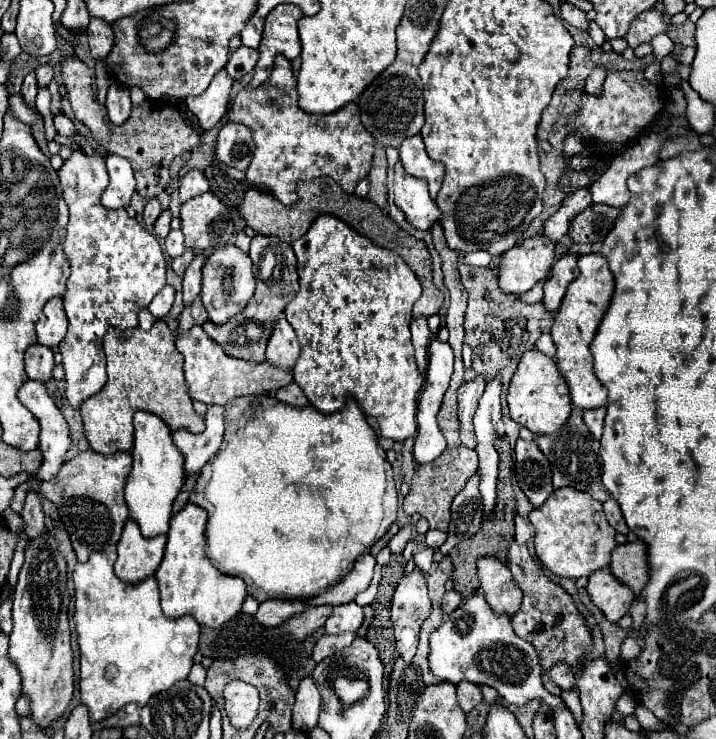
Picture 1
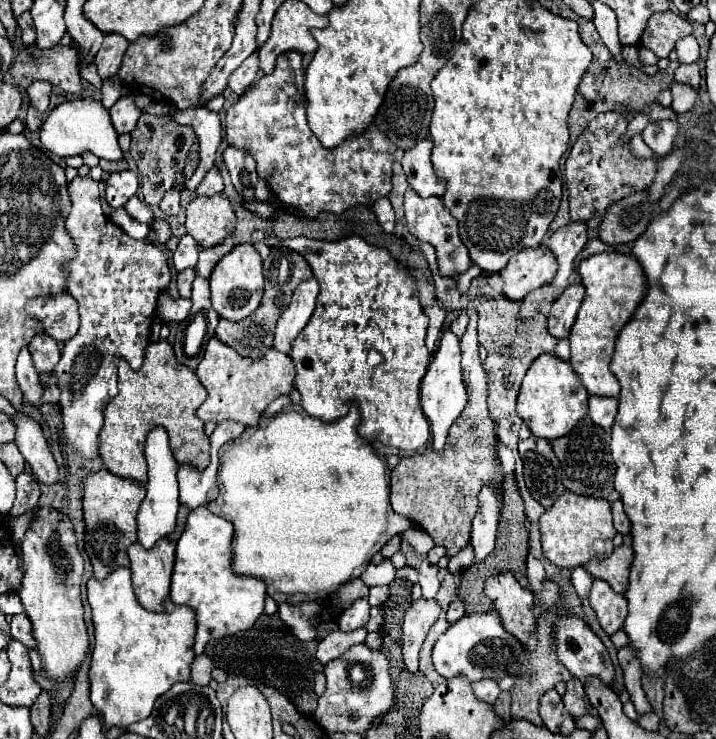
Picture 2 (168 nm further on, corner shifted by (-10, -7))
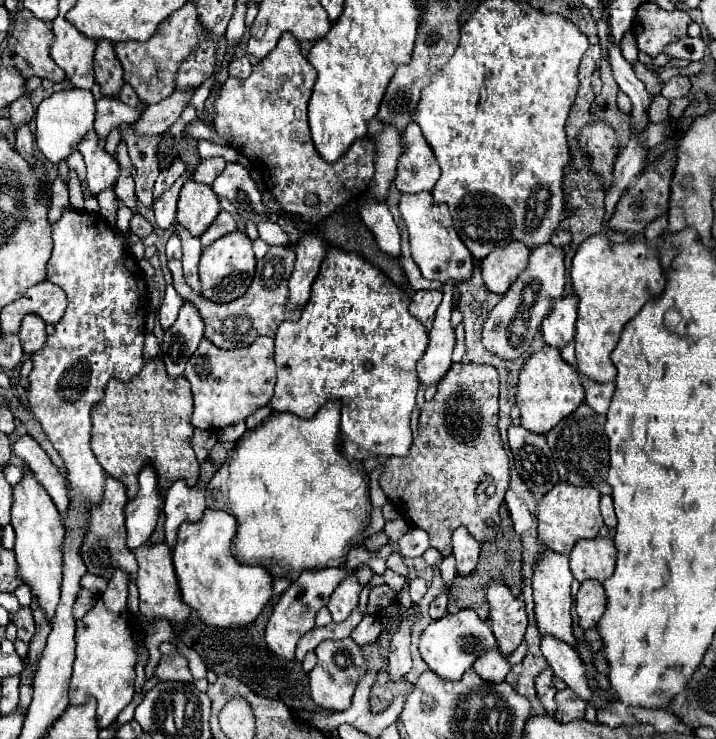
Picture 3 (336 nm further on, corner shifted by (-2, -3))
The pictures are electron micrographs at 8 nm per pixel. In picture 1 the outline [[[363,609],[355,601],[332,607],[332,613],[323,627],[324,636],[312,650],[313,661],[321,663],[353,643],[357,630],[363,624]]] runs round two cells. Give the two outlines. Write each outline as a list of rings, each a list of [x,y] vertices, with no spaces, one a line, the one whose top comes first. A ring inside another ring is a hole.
[[[355,601],[332,607],[332,613],[323,627],[324,635],[357,633],[363,624],[363,609]]]
[[[346,633],[337,635],[324,635],[316,642],[313,650],[312,657],[316,663],[321,663],[323,659],[333,657],[345,647],[349,647],[356,638],[356,633]]]

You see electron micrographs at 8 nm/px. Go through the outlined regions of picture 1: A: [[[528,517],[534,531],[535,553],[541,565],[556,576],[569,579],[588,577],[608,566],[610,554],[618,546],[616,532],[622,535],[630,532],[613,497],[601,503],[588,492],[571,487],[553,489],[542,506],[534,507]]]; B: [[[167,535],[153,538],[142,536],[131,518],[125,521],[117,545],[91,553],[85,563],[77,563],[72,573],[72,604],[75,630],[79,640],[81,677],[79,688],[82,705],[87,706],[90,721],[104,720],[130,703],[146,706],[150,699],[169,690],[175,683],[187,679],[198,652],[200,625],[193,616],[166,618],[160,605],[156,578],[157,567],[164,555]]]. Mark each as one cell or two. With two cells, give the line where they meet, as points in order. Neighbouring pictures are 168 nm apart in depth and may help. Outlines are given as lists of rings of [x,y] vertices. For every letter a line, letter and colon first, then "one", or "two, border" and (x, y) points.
A: two, border (603, 503), (602, 510), (606, 521), (616, 531)
B: two, border (116, 545), (117, 556), (113, 571), (122, 580), (132, 584), (153, 575)

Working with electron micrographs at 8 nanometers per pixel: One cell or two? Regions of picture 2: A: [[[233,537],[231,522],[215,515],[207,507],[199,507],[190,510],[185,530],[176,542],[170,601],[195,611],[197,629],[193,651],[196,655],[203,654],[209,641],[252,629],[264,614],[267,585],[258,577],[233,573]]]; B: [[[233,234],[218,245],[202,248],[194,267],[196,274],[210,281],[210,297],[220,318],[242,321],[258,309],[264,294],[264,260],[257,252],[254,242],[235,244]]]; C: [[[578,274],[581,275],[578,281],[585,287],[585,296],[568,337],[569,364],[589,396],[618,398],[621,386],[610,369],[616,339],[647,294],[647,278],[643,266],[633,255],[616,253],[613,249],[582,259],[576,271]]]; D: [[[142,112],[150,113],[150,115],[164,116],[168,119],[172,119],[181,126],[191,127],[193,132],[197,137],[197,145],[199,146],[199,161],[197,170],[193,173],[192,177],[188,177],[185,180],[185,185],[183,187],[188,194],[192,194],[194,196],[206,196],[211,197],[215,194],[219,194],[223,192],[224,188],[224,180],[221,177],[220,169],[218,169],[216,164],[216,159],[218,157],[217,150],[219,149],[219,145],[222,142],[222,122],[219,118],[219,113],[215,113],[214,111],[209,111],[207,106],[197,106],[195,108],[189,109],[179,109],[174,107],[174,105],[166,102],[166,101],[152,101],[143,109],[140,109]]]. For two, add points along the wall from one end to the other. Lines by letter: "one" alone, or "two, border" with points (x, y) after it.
A: one
B: two, border (235, 244), (214, 265), (208, 277)
C: one
D: two, border (214, 166), (204, 175), (193, 194)

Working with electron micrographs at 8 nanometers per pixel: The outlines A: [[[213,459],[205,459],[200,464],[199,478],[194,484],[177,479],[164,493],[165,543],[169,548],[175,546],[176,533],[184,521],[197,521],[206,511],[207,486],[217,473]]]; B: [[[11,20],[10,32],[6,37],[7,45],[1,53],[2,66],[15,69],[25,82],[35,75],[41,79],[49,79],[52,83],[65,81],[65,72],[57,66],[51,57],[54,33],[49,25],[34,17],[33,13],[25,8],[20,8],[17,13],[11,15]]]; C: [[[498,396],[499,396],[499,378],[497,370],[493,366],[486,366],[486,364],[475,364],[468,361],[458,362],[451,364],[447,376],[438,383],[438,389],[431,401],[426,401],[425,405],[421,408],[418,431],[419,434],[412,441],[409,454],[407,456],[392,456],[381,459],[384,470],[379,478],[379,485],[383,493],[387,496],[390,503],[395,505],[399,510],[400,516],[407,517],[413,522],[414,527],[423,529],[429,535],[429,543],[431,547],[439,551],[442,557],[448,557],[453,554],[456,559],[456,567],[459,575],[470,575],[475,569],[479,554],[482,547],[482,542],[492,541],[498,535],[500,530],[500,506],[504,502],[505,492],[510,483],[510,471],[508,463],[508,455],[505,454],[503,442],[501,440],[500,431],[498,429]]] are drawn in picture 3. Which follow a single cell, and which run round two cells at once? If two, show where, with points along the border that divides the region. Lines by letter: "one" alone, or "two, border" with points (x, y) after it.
A: one
B: one
C: two, border (481, 542), (463, 525), (459, 526), (452, 532), (452, 553)

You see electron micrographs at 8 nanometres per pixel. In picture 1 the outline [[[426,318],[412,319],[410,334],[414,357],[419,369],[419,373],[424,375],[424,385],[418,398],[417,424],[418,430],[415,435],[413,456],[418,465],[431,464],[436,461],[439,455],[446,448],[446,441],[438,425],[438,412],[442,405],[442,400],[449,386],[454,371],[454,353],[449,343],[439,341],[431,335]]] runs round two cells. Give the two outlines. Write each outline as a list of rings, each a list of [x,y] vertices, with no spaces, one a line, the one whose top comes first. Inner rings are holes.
[[[413,318],[410,325],[415,362],[421,375],[427,370],[429,344],[433,337],[427,323],[426,318]]]
[[[435,336],[429,344],[427,370],[424,375],[424,385],[418,398],[417,424],[418,430],[415,435],[413,456],[418,465],[431,464],[446,448],[446,441],[438,425],[438,412],[442,400],[449,386],[454,371],[454,353],[449,343],[439,341]]]

